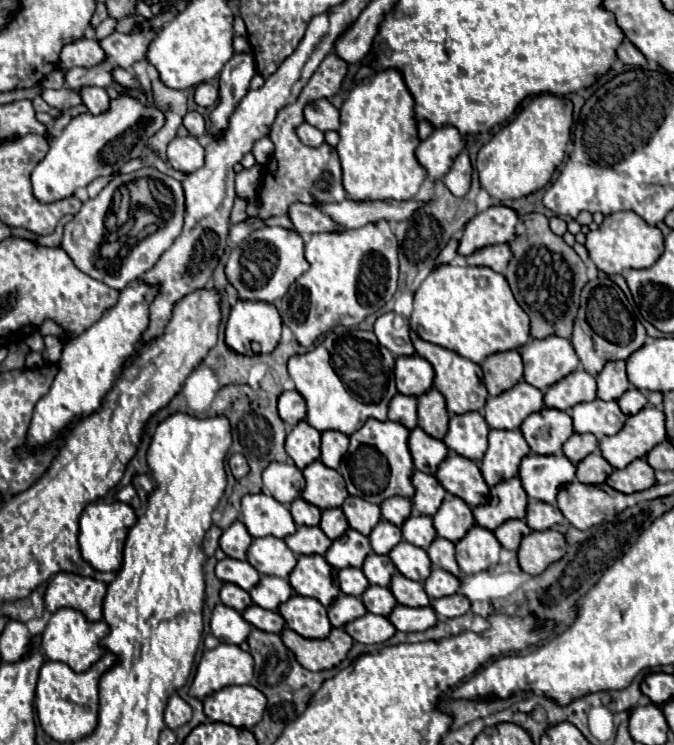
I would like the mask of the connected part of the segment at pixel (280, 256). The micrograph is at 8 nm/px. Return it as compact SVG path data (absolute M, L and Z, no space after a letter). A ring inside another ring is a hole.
M262 226L250 232L230 254L226 262L226 278L236 288L240 300L256 300L274 304L282 300L288 288L308 270L308 262L304 260L304 242L298 232L284 230L280 226Z

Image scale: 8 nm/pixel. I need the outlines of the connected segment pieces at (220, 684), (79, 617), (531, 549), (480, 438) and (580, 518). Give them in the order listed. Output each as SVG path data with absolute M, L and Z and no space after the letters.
M220 644L218 648L206 650L202 654L202 660L196 668L196 676L188 694L192 698L204 700L206 696L222 690L224 686L249 684L252 679L252 668L254 668L254 662L248 652L244 652L240 646L234 646L234 644Z
M60 608L50 616L50 622L42 632L42 650L50 660L60 660L68 664L74 672L84 672L104 654L104 650L100 648L100 640L106 634L108 634L108 624L104 620L88 622L86 616L78 610Z
M560 530L532 532L524 536L518 550L520 568L532 576L542 574L550 564L558 562L564 556L566 556L566 536Z
M480 412L452 416L444 444L458 456L478 462L488 450L488 432L490 428Z
M574 480L568 488L560 490L558 508L574 528L588 530L602 524L608 516L614 516L614 512L624 512L640 500L652 500L652 494L654 488L636 494L622 494L608 484L588 486Z

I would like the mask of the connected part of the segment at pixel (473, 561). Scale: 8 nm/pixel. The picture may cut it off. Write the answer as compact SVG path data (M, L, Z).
M472 528L464 540L456 542L456 560L464 574L478 574L498 564L502 544L486 528Z

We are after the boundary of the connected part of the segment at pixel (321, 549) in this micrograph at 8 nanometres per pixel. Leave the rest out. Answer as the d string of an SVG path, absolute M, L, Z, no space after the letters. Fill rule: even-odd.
M318 526L316 528L298 528L298 532L284 538L284 542L296 556L300 554L302 556L310 556L310 554L324 556L326 550L332 546L332 540L328 540L328 536L324 536L324 532Z

